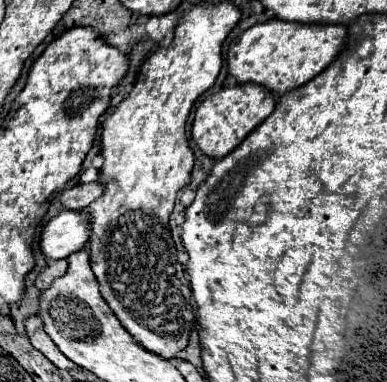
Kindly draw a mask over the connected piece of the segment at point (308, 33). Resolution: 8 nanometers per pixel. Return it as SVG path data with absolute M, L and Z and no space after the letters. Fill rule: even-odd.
M267 20L263 24L255 24L249 30L241 32L227 50L227 72L235 76L237 84L257 84L265 86L273 94L285 94L313 80L317 74L329 66L335 56L341 52L347 42L347 28L339 24L299 24L299 22L283 22L283 20Z

